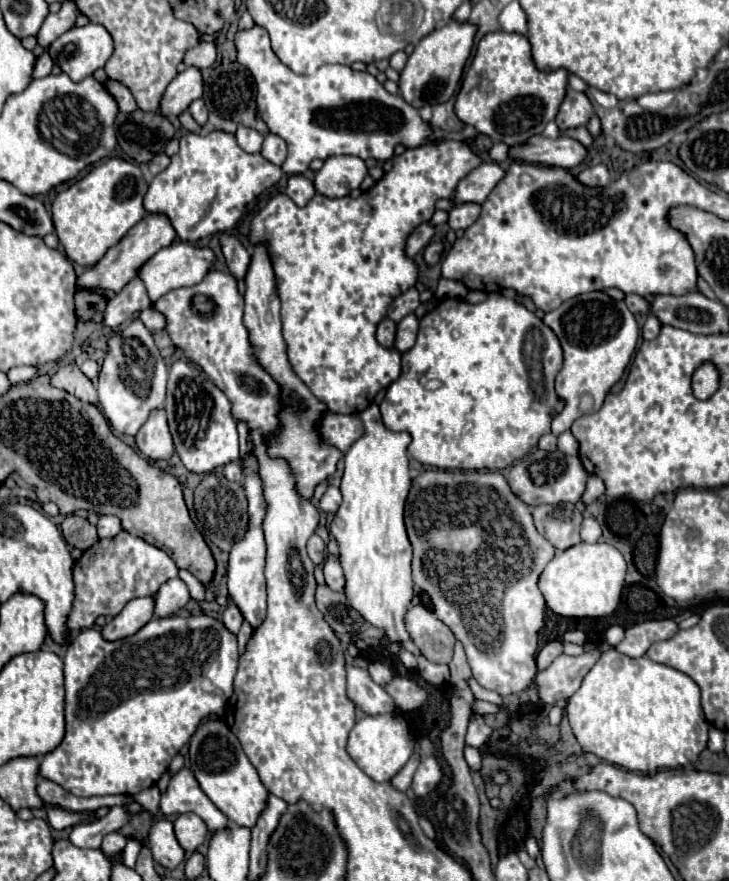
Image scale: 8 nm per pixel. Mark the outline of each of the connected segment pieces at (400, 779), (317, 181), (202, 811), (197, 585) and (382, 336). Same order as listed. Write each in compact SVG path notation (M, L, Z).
M418 755L410 757L410 761L408 761L408 763L406 763L406 765L392 777L390 783L392 783L398 791L406 791L406 789L410 787L410 783L412 783L412 775L414 775L418 763L420 763L420 757L418 757Z
M328 157L324 167L314 177L314 187L324 197L346 197L352 189L358 189L368 169L358 157Z
M180 769L170 779L168 789L162 793L160 811L164 815L180 815L192 811L198 817L202 817L202 821L208 825L210 831L218 831L228 825L228 817L200 789L190 769Z
M180 571L180 579L188 585L188 591L190 591L190 597L194 599L194 601L202 601L204 599L204 585L190 573L190 571Z
M382 319L380 325L378 325L378 331L376 331L376 339L380 345L384 347L392 347L394 343L394 335L396 335L396 323L392 319Z

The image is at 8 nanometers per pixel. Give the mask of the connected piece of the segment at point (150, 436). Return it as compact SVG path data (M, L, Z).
M154 411L148 421L142 425L142 429L136 435L136 445L142 455L146 455L152 461L162 461L170 459L174 455L174 445L172 445L172 435L168 431L166 423L166 413Z

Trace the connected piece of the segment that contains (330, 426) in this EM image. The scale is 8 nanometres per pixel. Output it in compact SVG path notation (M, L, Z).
M324 411L316 423L316 431L324 443L344 453L356 439L360 439L360 435L364 435L364 423L360 423L358 415L336 415Z

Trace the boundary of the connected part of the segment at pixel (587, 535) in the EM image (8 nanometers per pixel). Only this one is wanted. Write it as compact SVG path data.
M586 515L584 521L582 521L582 529L580 529L582 541L584 541L584 543L596 543L596 541L600 539L600 535L602 535L602 529L600 529L600 525L596 523L596 519L590 517L590 515Z

